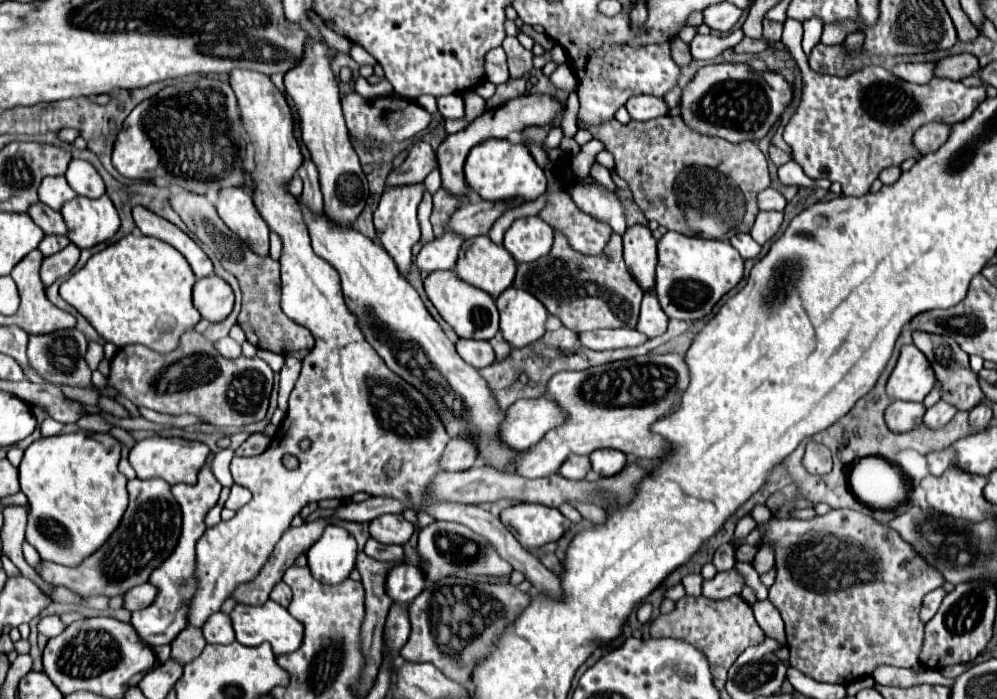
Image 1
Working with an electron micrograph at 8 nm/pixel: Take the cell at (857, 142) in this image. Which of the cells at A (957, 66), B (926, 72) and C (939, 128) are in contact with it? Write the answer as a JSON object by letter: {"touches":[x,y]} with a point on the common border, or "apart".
{"A":{"touches":[947,78]},"B":{"touches":[909,81]},"C":{"touches":[923,125]}}

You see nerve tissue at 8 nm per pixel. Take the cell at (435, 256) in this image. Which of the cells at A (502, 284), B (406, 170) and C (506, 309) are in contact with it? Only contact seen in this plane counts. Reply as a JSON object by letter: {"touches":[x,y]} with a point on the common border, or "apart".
{"A":{"touches":[459,254]},"B":"apart","C":"apart"}

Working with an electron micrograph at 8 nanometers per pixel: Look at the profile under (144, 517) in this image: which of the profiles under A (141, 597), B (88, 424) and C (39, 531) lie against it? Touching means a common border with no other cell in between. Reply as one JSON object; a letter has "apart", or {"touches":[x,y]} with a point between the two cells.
{"A":{"touches":[136,585]},"B":"apart","C":{"touches":[103,543]}}

